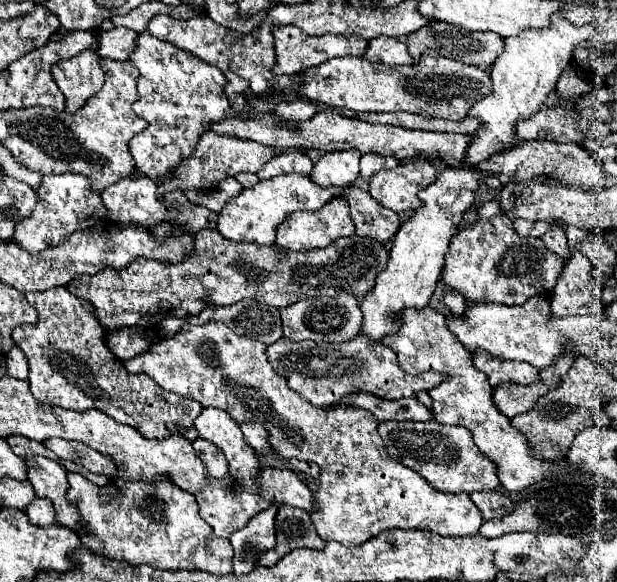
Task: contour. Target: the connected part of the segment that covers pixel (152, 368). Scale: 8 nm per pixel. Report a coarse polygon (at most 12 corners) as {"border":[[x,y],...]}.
{"border":[[188,324],[124,362],[316,462],[324,542],[470,536],[468,494],[384,450],[374,414],[310,406],[258,340]]}

